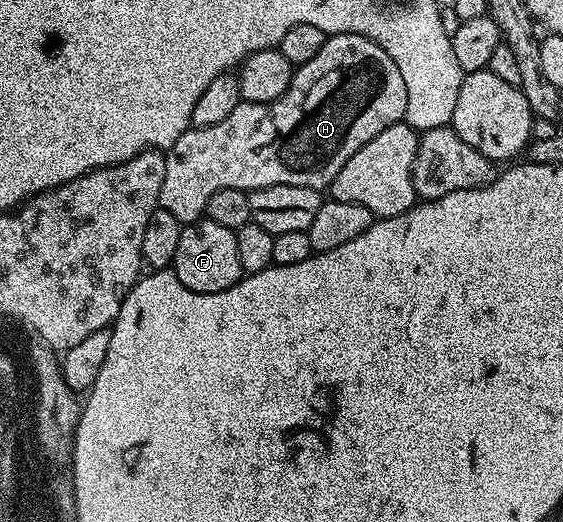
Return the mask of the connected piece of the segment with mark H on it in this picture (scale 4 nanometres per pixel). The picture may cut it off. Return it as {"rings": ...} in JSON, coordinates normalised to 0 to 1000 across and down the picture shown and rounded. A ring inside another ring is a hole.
{"rings":[[[597,63],[581,69],[575,90],[568,90],[568,100],[549,121],[540,121],[524,130],[519,159],[512,167],[512,174],[504,174],[504,182],[497,182],[497,190],[490,190],[483,197],[432,193],[419,205],[419,213],[412,213],[412,220],[405,220],[405,228],[384,236],[384,243],[362,243],[361,247],[339,243],[330,247],[327,259],[320,259],[320,266],[313,266],[313,274],[306,274],[306,282],[293,287],[291,351],[284,351],[282,395],[291,404],[313,412],[313,420],[321,423],[325,433],[332,433],[345,423],[361,421],[369,381],[377,381],[377,374],[393,362],[449,366],[469,358],[517,354],[519,358],[554,358],[567,366],[577,364],[590,351],[590,343],[597,343],[604,320],[611,320],[611,312],[618,312],[618,305],[625,305],[625,297],[632,297],[632,289],[639,289],[639,282],[647,282],[647,274],[668,266],[668,259],[675,259],[675,251],[709,238],[719,226],[723,197],[725,182],[718,167],[718,149],[710,146],[703,121],[696,121],[696,113],[675,88],[655,79],[652,71],[641,71],[631,63]]]}

